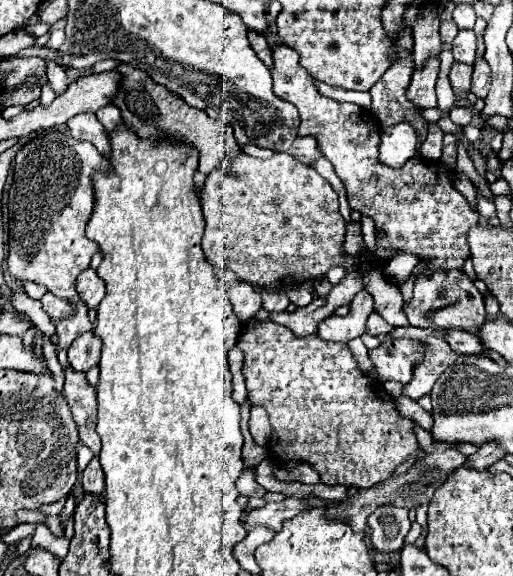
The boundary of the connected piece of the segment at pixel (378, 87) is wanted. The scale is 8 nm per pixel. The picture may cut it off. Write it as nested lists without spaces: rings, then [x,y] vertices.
[[[390,52],[390,56],[394,58],[394,64],[370,88],[372,114],[378,118],[380,126],[392,126],[400,120],[410,122],[418,130],[422,142],[426,138],[428,124],[418,116],[418,108],[404,94],[412,76],[412,58],[398,58],[398,52]]]

